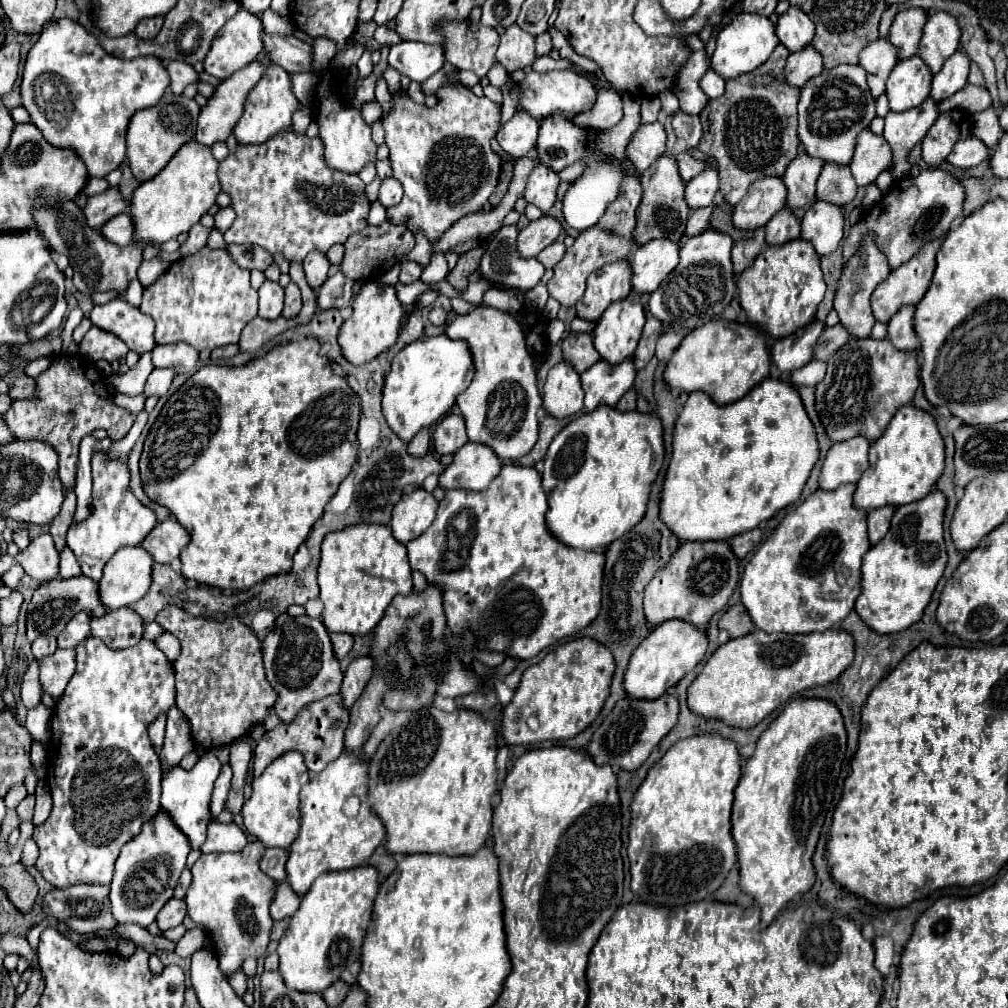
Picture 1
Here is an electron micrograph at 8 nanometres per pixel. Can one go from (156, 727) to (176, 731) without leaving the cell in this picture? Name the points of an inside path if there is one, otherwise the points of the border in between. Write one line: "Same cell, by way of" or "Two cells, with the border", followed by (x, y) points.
Two cells, with the border (157, 750), (159, 750), (160, 747), (163, 747), (166, 728), (166, 714)

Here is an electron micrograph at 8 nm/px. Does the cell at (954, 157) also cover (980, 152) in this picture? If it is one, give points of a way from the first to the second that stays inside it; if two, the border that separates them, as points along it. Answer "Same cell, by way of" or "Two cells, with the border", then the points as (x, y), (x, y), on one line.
Same cell, by way of (967, 160)

